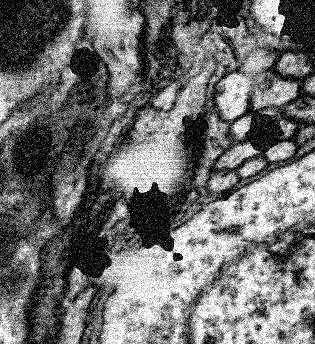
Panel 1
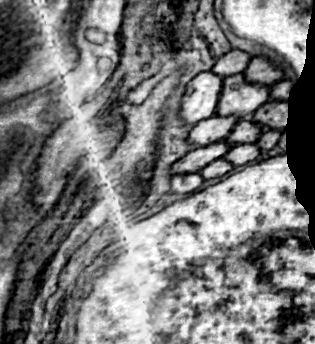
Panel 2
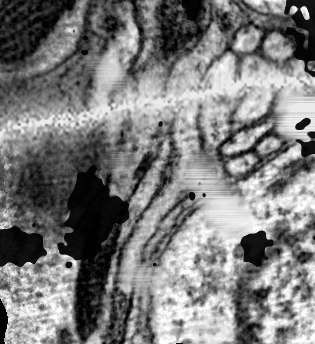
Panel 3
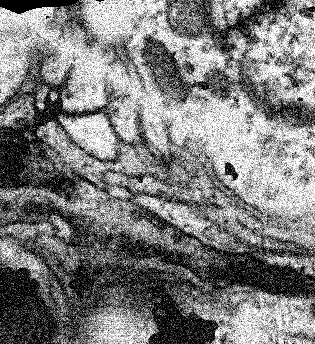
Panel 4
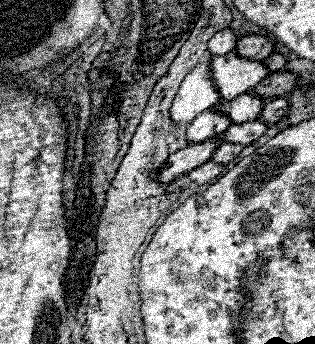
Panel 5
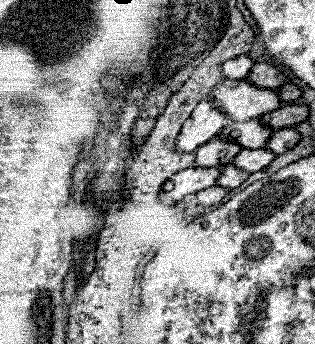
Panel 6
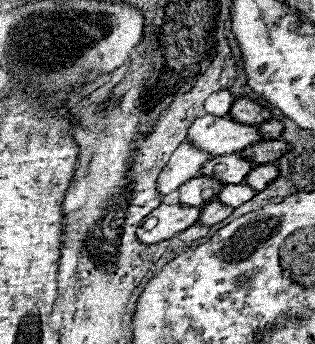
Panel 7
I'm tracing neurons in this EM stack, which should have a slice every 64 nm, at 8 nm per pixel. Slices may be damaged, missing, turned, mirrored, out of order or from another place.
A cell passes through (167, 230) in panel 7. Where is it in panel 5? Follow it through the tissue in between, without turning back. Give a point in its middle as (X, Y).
(181, 163)

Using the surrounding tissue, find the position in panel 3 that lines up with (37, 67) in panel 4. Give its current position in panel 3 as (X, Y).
(274, 31)

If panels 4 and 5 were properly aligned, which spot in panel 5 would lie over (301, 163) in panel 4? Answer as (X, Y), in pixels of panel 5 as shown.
(184, 314)

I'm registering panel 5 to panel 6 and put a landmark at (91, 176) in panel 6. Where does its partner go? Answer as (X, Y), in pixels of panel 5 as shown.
(83, 168)

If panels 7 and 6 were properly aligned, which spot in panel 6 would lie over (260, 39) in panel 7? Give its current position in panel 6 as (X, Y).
(273, 6)

